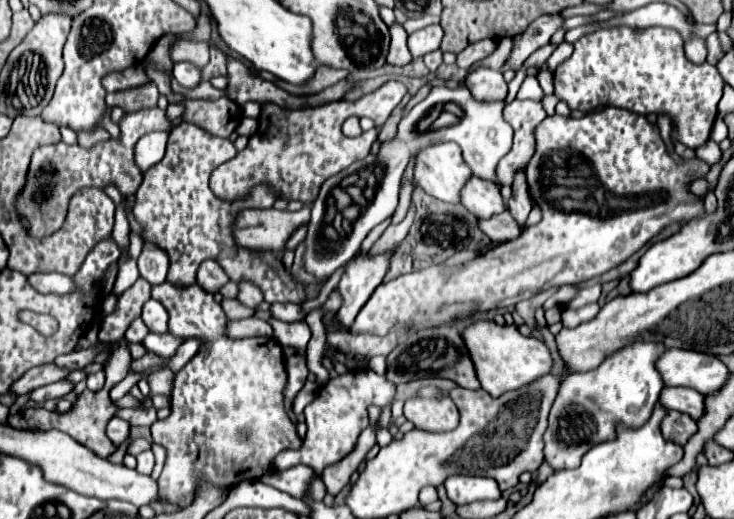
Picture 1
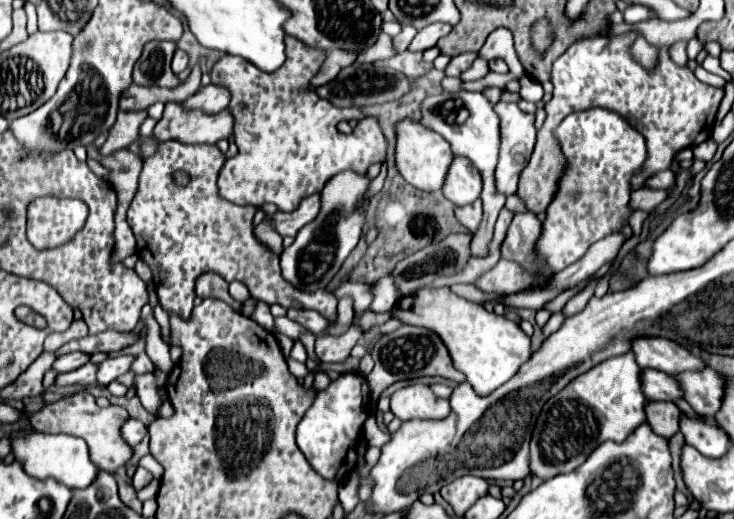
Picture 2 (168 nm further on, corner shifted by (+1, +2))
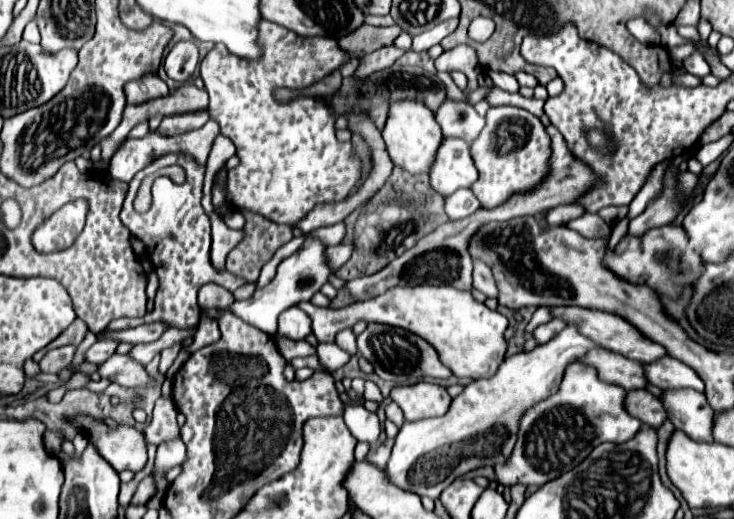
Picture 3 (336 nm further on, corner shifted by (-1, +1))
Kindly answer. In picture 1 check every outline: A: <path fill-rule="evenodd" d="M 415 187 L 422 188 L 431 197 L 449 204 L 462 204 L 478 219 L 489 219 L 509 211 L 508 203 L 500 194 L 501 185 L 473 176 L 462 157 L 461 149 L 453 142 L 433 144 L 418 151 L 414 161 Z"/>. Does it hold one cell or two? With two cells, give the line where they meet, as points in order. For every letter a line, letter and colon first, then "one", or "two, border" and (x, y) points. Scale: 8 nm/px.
A: two, border (472, 175), (461, 188), (461, 203)

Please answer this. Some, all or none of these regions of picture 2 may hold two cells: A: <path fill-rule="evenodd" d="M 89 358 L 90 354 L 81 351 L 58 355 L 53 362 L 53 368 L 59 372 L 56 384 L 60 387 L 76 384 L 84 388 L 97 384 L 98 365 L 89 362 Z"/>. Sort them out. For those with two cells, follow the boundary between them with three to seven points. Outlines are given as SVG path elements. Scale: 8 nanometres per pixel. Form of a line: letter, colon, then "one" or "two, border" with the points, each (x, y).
A: two, border (89, 362), (75, 369), (59, 373)

